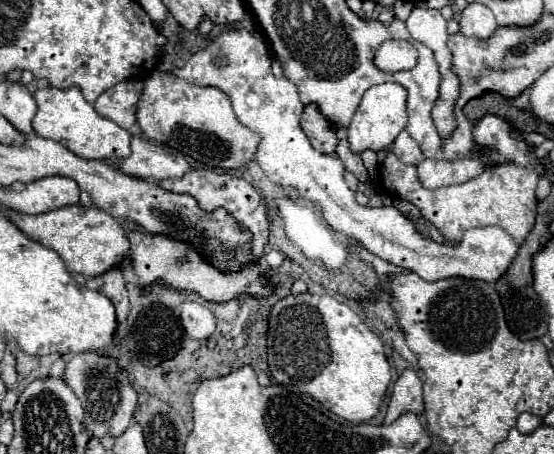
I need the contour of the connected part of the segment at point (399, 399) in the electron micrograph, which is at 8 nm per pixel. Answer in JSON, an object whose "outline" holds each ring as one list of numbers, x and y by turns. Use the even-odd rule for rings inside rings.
{"outline":[[404,370,402,376,398,378,392,398,390,398,390,406,388,406,384,424,396,422,396,418,400,418,400,414,406,414,406,412,412,412,416,416,420,416,424,412,422,380,416,370]]}

